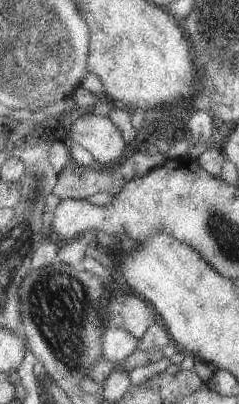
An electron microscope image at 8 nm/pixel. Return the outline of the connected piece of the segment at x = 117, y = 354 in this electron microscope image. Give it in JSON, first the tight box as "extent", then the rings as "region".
{"extent":[104,326,142,365],"region":[[[109,326],[104,335],[104,357],[120,365],[140,348],[142,341],[126,329]]]}

